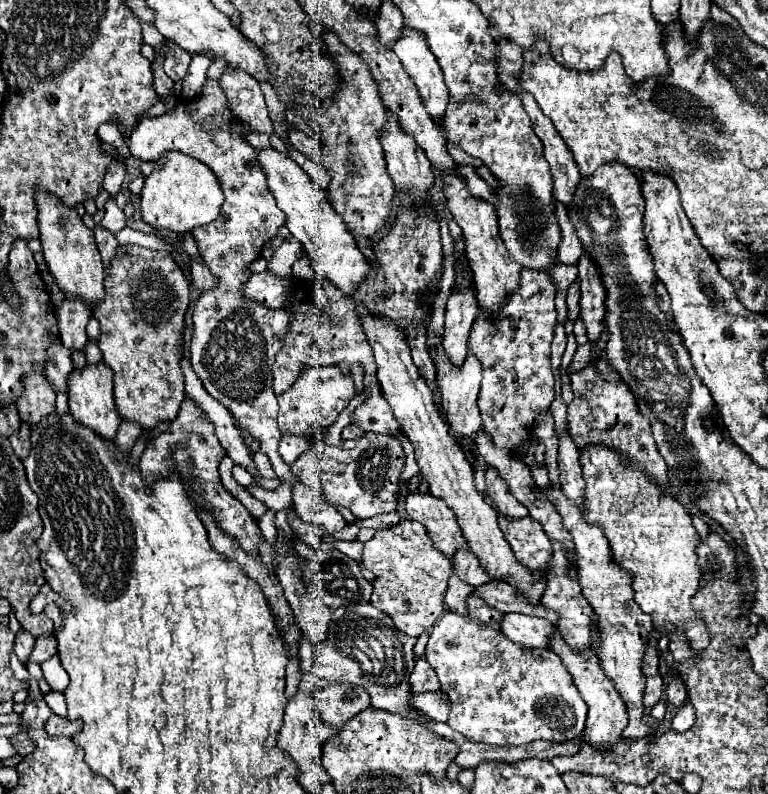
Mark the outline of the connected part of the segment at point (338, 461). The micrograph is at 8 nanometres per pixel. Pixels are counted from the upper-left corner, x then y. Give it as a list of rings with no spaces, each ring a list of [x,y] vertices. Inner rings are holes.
[[[367,432],[357,440],[353,450],[341,450],[327,446],[321,456],[319,478],[327,494],[327,502],[333,506],[349,508],[355,518],[373,518],[397,510],[401,470],[405,466],[405,452],[397,438],[389,434]]]

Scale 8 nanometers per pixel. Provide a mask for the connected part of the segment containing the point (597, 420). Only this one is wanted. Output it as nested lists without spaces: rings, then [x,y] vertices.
[[[601,358],[597,366],[589,364],[579,372],[569,372],[569,376],[575,398],[569,404],[567,422],[569,422],[569,434],[577,442],[577,446],[583,448],[585,444],[603,442],[607,448],[627,454],[629,464],[641,466],[653,480],[657,480],[663,486],[667,494],[671,494],[671,486],[667,484],[667,464],[657,452],[657,446],[653,444],[651,422],[639,412],[633,392],[621,380],[621,376],[609,366],[609,362]]]

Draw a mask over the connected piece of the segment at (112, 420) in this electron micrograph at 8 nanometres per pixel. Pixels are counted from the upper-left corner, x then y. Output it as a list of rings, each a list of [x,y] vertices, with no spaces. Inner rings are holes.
[[[99,362],[99,364],[87,364],[81,370],[73,370],[67,378],[67,388],[69,388],[69,408],[73,418],[77,418],[87,428],[93,428],[105,440],[113,440],[121,424],[121,416],[115,408],[113,372],[109,370],[109,366],[105,362]]]

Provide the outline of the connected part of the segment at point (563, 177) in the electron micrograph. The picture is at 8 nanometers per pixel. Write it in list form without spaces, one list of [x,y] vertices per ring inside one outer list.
[[[529,94],[529,118],[533,122],[533,130],[543,142],[545,160],[549,162],[549,170],[553,176],[553,196],[567,208],[573,204],[573,194],[577,190],[577,184],[581,180],[577,172],[577,164],[573,164],[573,156],[569,156],[569,148],[565,148],[565,142],[561,136],[557,136],[557,130],[553,128],[553,122],[541,112],[533,96]]]

